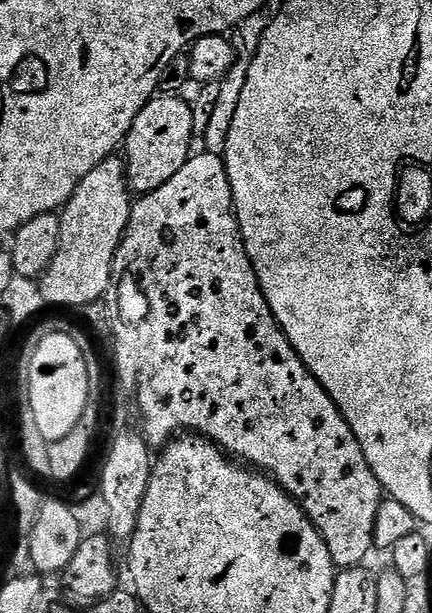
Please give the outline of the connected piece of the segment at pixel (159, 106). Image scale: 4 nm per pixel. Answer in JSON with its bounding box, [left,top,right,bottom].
[125,96,196,196]

